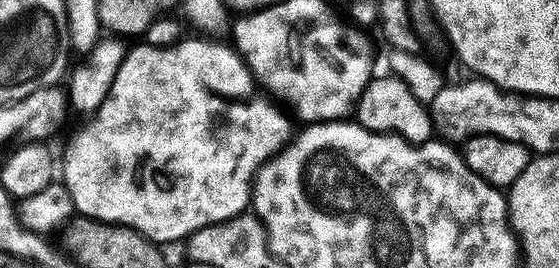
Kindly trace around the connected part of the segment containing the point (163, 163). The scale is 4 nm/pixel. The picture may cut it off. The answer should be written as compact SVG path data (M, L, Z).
M199 39L203 40L183 40L176 48L174 46L159 48L156 44L140 42L136 48L132 47L128 51L113 78L109 94L88 119L91 121L68 142L63 156L61 152L61 182L69 190L78 215L87 216L91 220L102 220L104 224L123 224L127 228L137 230L143 236L148 236L156 244L167 246L170 240L186 241L188 236L205 226L219 224L222 220L244 215L248 211L255 176L259 173L259 169L292 139L292 121L290 119L287 121L278 112L280 109L266 95L261 94L255 77L247 68L247 63L230 43L214 44L211 41L214 39Z

